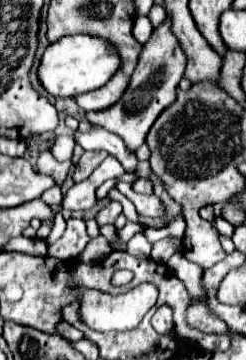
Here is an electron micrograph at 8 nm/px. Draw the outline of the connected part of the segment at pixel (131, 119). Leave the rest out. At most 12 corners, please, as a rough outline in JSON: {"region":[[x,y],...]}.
{"region":[[170,17],[154,29],[122,101],[86,113],[136,151],[174,103],[186,55]]}

